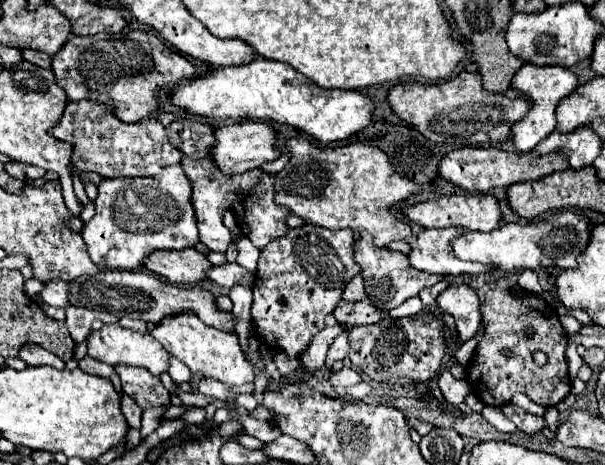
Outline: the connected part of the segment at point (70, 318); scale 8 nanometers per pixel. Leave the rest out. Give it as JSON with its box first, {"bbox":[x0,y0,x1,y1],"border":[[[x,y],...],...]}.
{"bbox":[65,306,118,342],"border":[[[68,306],[65,309],[65,322],[70,330],[70,336],[74,342],[84,342],[88,338],[88,334],[92,332],[92,322],[94,320],[102,320],[107,324],[113,324],[118,318],[102,310],[90,310],[90,308],[82,308],[82,306]]]}

